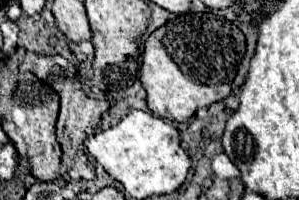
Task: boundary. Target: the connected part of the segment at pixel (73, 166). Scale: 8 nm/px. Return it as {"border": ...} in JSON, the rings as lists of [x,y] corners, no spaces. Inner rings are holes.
{"border":[[[27,52],[25,60],[19,66],[21,72],[33,72],[39,80],[47,82],[60,98],[59,120],[57,120],[57,140],[63,150],[63,166],[69,172],[69,176],[73,180],[91,180],[95,178],[95,168],[89,162],[83,142],[85,138],[101,124],[101,116],[109,110],[109,103],[106,100],[97,100],[89,98],[83,90],[81,90],[81,82],[79,82],[79,74],[75,70],[75,66],[65,60],[63,56],[47,56],[47,54],[35,54],[35,52]]]}

